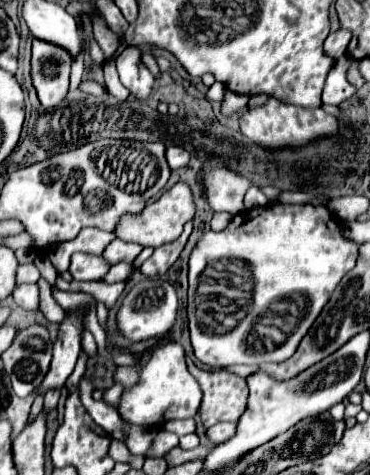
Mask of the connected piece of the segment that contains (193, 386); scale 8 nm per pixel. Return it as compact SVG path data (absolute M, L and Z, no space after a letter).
M166 343L150 355L148 363L140 371L140 379L130 387L130 390L123 391L118 403L118 413L130 425L162 427L172 419L194 417L198 413L200 401L202 389L186 367L182 347L178 343Z

